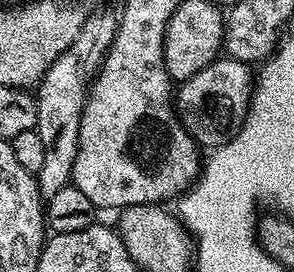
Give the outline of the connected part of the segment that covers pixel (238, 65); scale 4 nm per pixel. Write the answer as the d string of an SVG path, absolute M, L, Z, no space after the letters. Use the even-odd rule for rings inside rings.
M217 58L198 74L183 81L178 88L178 115L188 133L204 150L213 150L226 143L242 127L251 102L254 72L241 60Z

